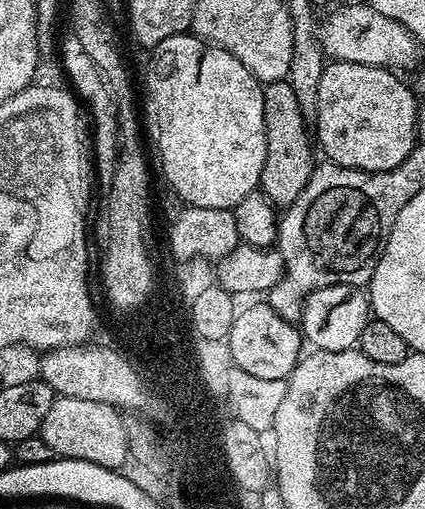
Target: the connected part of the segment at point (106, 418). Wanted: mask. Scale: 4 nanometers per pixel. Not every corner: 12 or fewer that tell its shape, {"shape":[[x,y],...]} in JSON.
{"shape":[[56,396],[41,436],[60,458],[122,470],[124,414]]}

